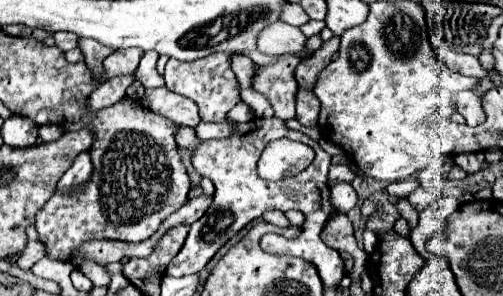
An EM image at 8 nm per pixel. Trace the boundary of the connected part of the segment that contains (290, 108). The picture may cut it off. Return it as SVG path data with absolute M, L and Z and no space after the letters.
M282 55L280 61L272 67L264 67L254 77L254 89L264 93L274 109L274 117L290 121L296 117L296 79L294 69L300 63L300 57Z

